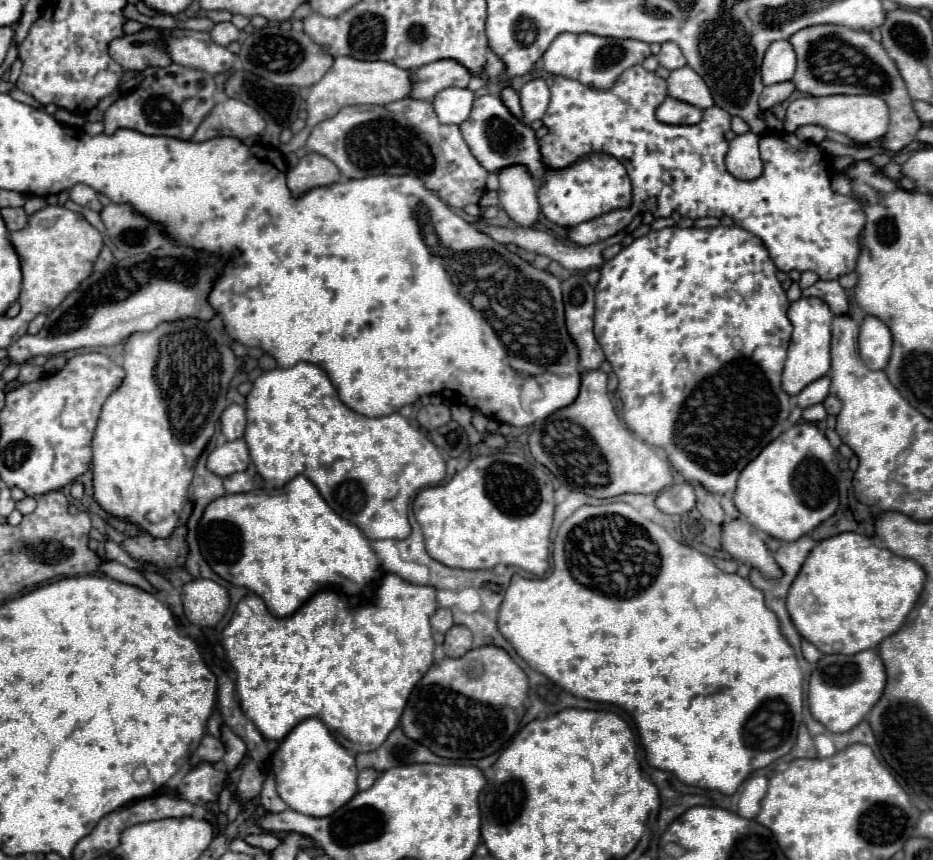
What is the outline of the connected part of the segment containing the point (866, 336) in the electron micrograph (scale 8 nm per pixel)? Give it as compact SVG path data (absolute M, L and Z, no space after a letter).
M865 317L859 329L859 355L873 361L873 369L883 369L891 355L891 331L877 317Z

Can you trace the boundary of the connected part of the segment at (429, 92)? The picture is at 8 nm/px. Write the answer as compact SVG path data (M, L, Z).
M439 59L417 71L411 71L413 91L411 97L431 101L433 95L445 87L467 87L471 73L455 59Z

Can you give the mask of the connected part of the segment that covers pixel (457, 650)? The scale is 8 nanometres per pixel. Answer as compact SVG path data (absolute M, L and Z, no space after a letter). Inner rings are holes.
M453 625L447 633L445 633L445 655L447 657L461 657L465 655L469 649L473 647L473 637L471 631L463 625Z

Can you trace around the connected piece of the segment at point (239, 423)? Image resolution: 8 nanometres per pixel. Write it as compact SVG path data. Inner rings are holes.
M227 405L221 415L221 433L227 441L243 437L245 431L245 409L241 405Z

